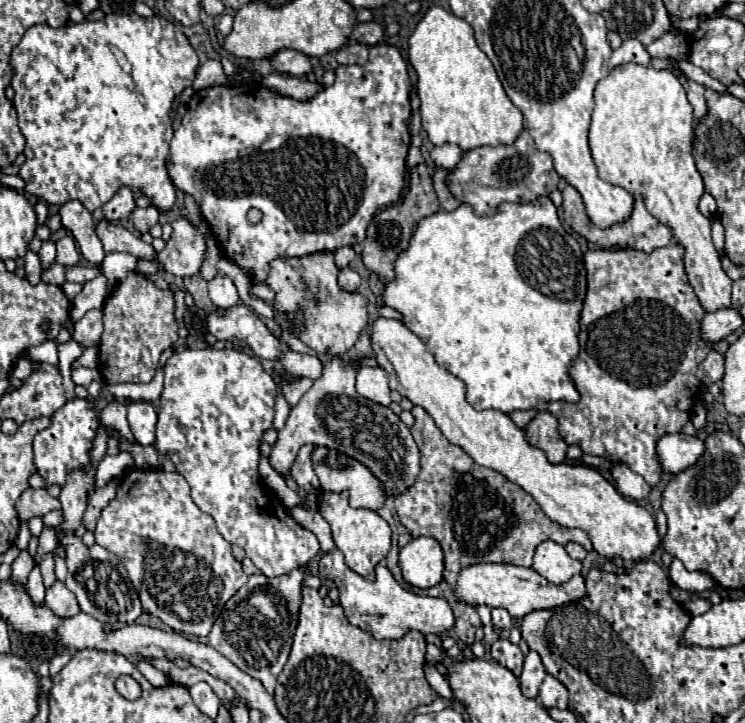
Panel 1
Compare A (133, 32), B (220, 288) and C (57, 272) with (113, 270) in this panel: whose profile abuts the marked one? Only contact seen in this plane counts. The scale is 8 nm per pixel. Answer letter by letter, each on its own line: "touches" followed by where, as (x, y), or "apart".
A: apart
B: apart
C: apart

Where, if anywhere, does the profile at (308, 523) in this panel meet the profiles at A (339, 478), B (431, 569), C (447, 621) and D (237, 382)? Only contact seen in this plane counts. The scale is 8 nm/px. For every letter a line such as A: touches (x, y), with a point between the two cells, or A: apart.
A: apart
B: apart
C: touches (327, 551)
D: touches (304, 528)

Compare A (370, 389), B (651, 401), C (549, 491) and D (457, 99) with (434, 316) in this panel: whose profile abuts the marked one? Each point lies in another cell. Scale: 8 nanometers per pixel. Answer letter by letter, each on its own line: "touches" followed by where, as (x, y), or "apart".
A: apart
B: touches (578, 344)
C: touches (450, 372)
D: apart

